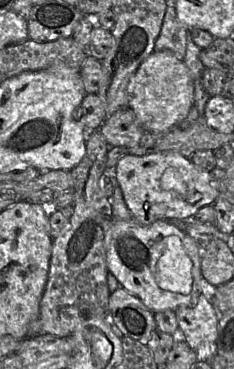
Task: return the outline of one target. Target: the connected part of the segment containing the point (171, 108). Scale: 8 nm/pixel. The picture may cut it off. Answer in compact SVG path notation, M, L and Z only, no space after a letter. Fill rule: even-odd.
M154 51L138 67L127 87L127 107L135 112L144 132L163 132L178 126L194 101L194 83L184 61L170 51Z

